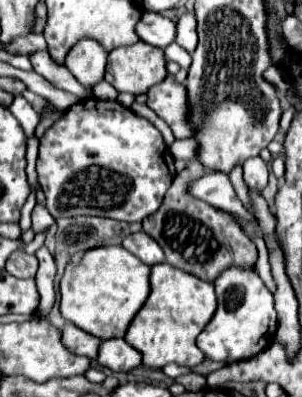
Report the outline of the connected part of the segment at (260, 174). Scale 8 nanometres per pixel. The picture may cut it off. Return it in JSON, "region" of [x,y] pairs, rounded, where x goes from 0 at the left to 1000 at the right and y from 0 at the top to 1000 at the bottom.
{"region":[[[858,393],[811,403],[805,448],[811,448],[811,463],[825,469],[825,479],[864,484],[884,469],[884,438],[891,438],[891,423]]]}

